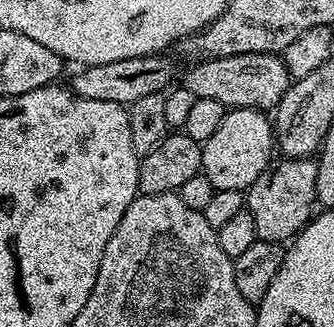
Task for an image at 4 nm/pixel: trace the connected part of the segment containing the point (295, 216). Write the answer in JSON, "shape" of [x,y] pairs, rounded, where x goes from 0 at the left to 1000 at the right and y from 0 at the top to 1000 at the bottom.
{"shape":[[[835,480],[802,498],[781,541],[734,587],[734,639],[757,664],[757,691],[769,700],[763,728],[844,746],[880,731],[937,667],[946,590],[949,495],[940,483]]]}

